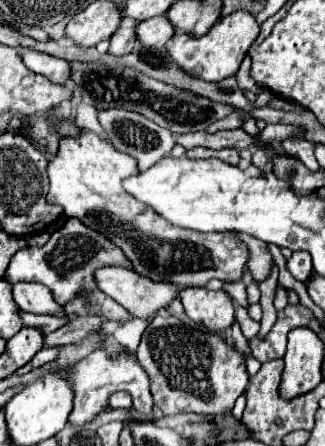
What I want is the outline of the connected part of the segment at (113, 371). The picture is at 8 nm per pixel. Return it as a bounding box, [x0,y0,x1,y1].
[70,348,152,428]

